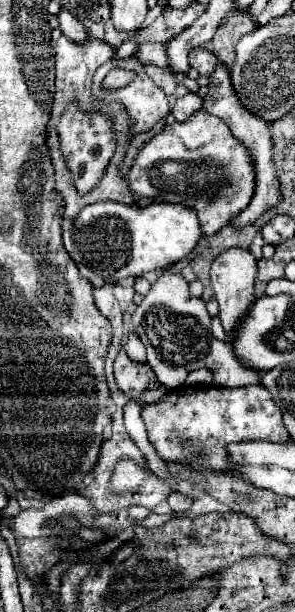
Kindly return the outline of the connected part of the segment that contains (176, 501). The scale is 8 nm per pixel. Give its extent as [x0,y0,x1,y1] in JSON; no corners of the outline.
[167,492,193,512]

